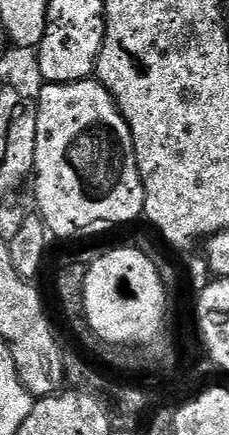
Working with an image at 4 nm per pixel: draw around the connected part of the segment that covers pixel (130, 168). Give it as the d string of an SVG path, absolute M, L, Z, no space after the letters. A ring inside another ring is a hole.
M97 78L72 82L71 84L47 84L41 85L36 103L38 113L36 114L36 158L34 159L34 170L32 173L32 185L34 184L34 196L38 199L37 215L41 216L46 224L46 231L51 237L74 236L85 228L94 228L97 224L130 224L134 219L141 217L146 211L146 191L142 185L142 175L136 162L134 153L134 139L128 130L128 122L120 114L116 102L110 91Z

